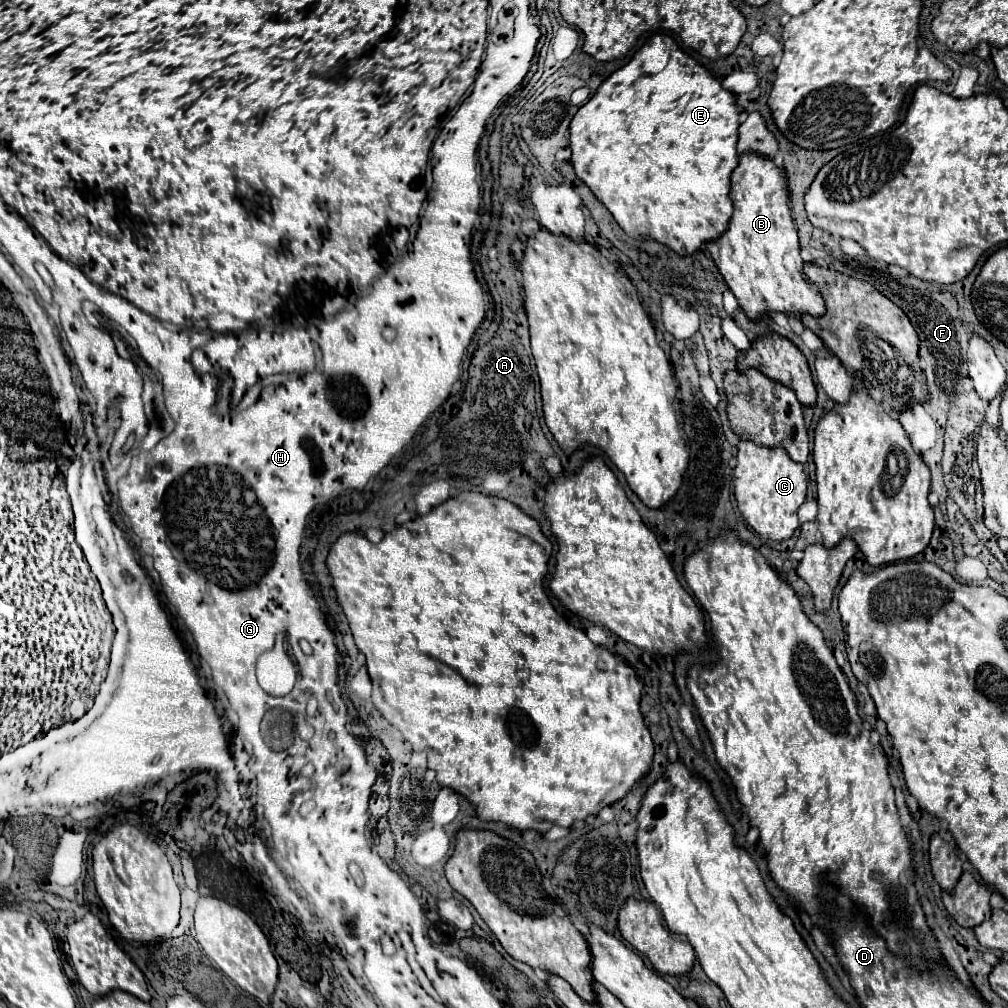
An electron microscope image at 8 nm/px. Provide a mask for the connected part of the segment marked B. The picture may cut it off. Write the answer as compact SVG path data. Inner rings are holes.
M744 153L740 157L738 167L732 173L732 189L730 189L730 199L734 205L734 213L728 225L728 231L718 239L708 243L708 251L728 285L728 289L734 293L740 309L746 313L748 319L756 321L762 315L768 313L784 313L784 315L794 315L800 317L804 313L812 317L822 317L826 313L822 295L818 293L818 287L808 283L802 265L804 261L800 259L800 247L798 247L798 235L792 225L790 209L786 205L788 193L786 193L786 181L780 177L778 167L774 161L762 161L762 157L754 157L754 153Z

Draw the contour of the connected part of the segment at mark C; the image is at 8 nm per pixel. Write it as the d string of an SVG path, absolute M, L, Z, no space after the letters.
M742 439L738 443L736 467L734 467L734 497L746 523L762 537L784 541L800 527L798 507L806 499L808 477L804 467L790 461L784 449L762 447L754 441Z

